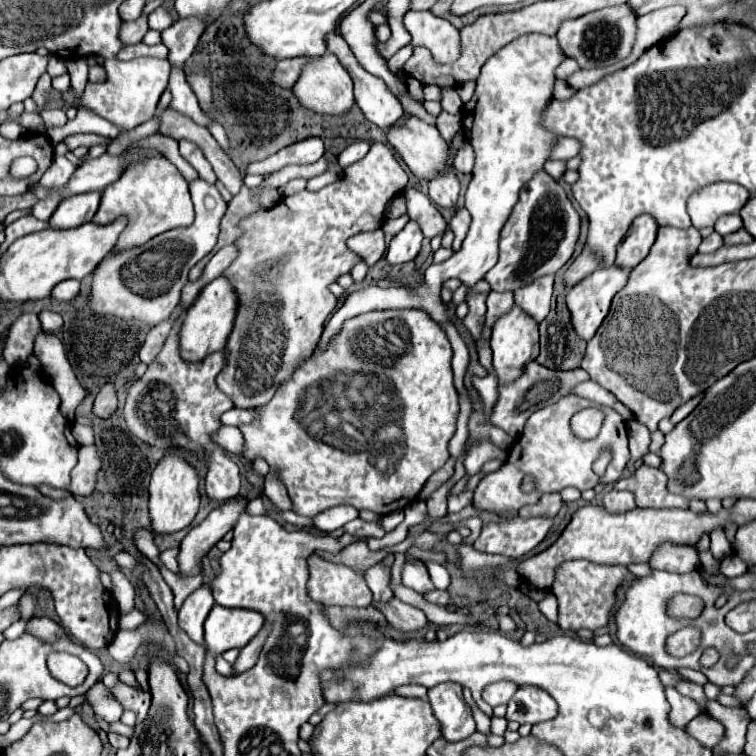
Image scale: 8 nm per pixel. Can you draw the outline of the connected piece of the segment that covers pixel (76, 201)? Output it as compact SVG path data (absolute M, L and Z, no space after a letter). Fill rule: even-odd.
M86 192L86 194L70 196L62 200L50 218L52 228L72 228L92 220L100 206L100 198L102 198L102 192Z

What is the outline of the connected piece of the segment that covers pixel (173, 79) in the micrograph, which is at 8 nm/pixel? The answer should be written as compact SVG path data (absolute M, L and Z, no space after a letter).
M172 68L172 74L170 74L170 84L168 84L170 92L172 92L172 102L170 102L170 108L196 120L198 126L204 126L208 128L214 120L210 116L206 116L200 106L198 106L198 100L196 100L196 94L192 92L192 88L188 86L186 78L184 78L184 72L182 70L176 70Z

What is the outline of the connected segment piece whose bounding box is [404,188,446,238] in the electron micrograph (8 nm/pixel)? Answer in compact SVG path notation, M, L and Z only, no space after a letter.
M406 188L404 198L406 198L408 218L420 226L420 230L424 232L426 238L434 238L436 234L444 232L446 222L428 196L424 196L422 192L418 192L414 188Z

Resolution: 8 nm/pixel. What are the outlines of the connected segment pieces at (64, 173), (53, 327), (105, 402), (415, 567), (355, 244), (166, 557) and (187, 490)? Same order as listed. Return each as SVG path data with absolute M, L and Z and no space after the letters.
M58 156L58 158L54 158L52 166L44 172L39 183L51 190L52 188L60 188L60 186L64 186L64 184L68 182L68 178L72 176L74 168L76 168L76 166L74 166L72 162L68 162L68 158Z
M42 310L38 314L40 318L40 324L42 324L42 330L44 332L56 332L60 326L62 326L62 316L56 314L56 312L50 312L50 310Z
M106 384L106 386L100 388L100 392L98 392L96 400L94 400L92 412L94 412L98 418L110 418L116 410L118 410L118 400L116 400L114 386L112 386L112 384Z
M406 562L404 570L402 570L402 582L404 582L404 586L408 586L420 594L434 588L424 562Z
M372 230L372 232L362 232L356 234L348 240L348 246L360 254L368 266L374 266L382 254L386 252L386 242L384 242L384 232L382 230Z
M180 548L164 550L164 552L162 552L162 562L164 562L164 566L166 566L168 570L172 570L172 572L178 572L178 552L180 552Z
M168 456L160 460L160 464L154 468L150 478L150 522L154 534L174 534L182 528L186 528L200 506L200 492L198 492L198 476L192 466L182 462L178 456Z

